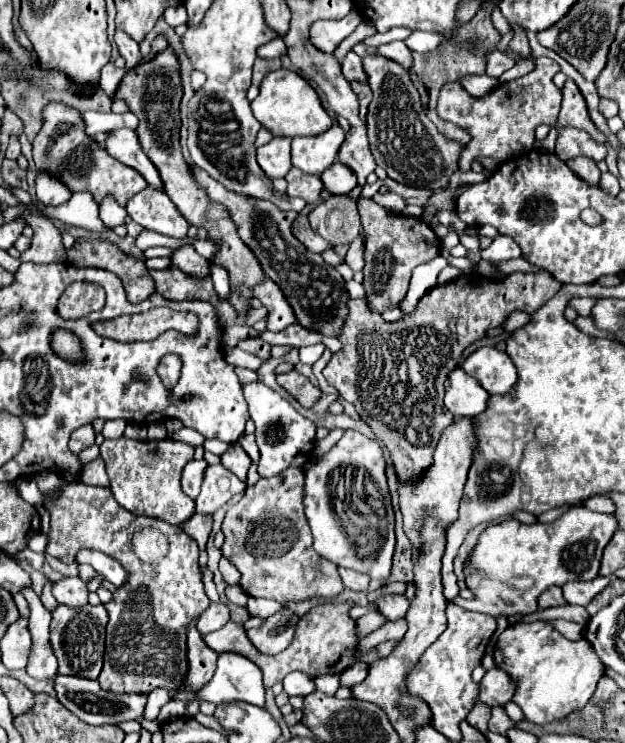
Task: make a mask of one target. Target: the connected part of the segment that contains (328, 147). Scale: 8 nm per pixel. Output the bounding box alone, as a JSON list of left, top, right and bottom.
[291,122,345,176]

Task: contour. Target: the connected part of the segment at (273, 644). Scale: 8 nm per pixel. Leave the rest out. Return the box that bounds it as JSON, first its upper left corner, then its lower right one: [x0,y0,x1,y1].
[247,608,299,654]

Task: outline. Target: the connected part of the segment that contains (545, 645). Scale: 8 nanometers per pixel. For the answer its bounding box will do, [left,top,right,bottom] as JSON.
[495,620,603,726]

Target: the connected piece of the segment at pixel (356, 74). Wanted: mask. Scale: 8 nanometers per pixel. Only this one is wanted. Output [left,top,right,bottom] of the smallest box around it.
[341,50,365,82]

